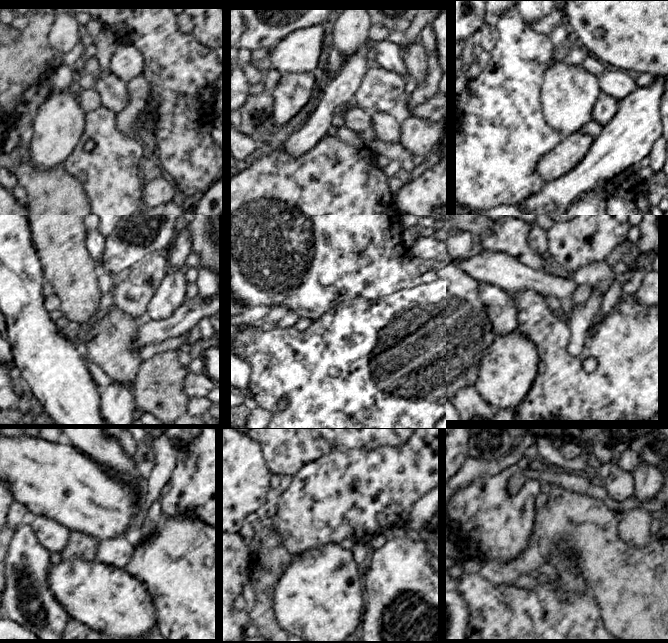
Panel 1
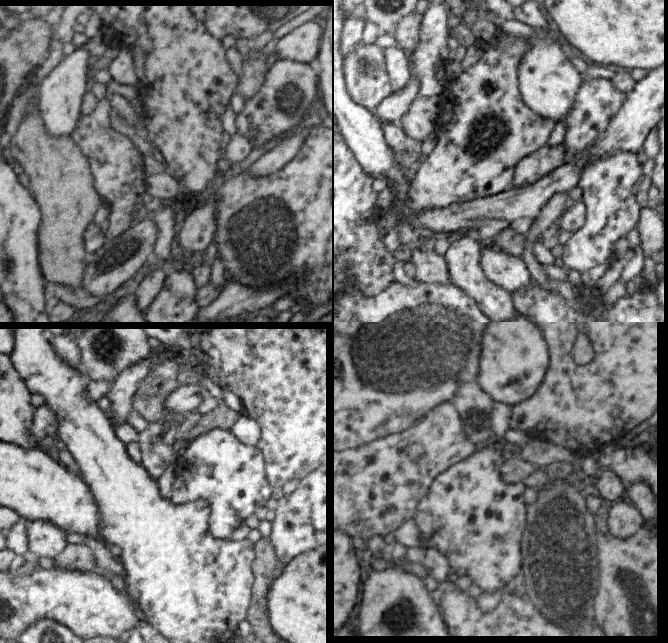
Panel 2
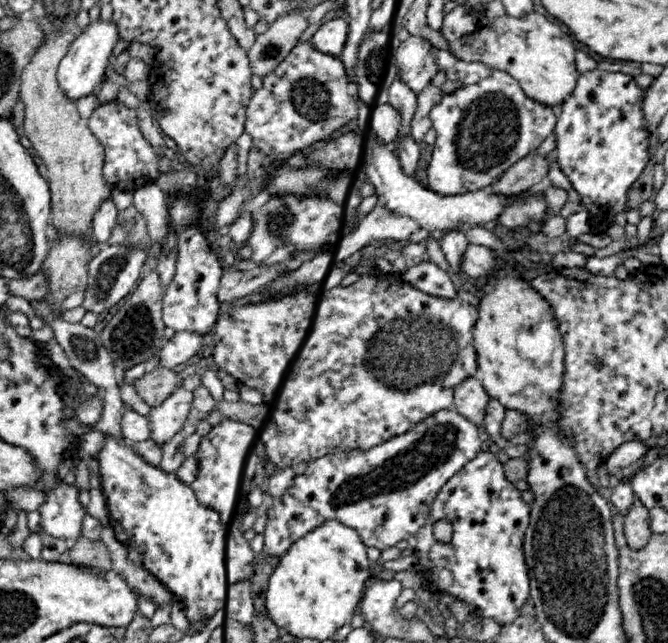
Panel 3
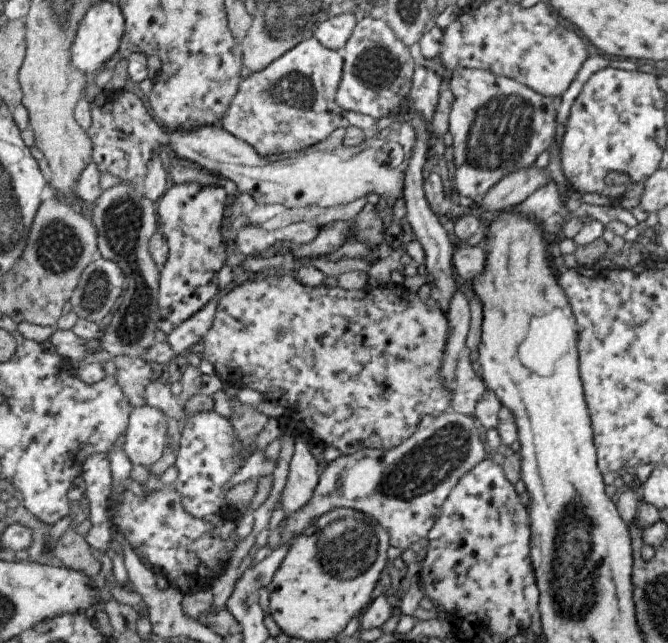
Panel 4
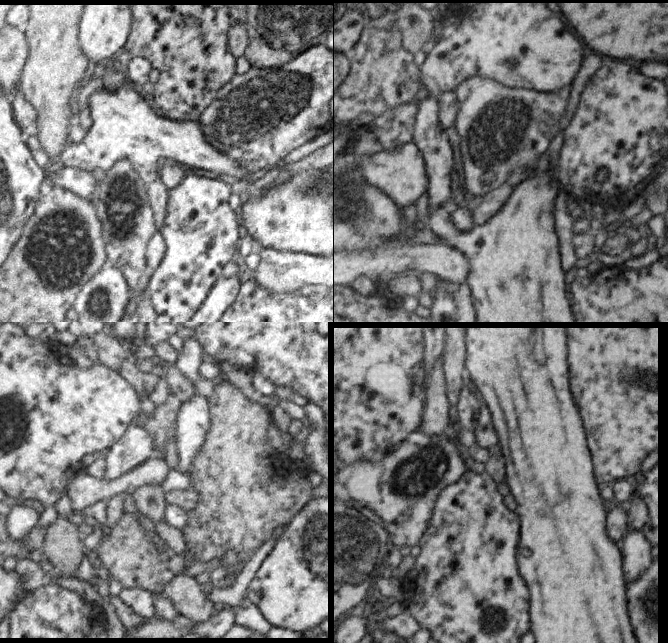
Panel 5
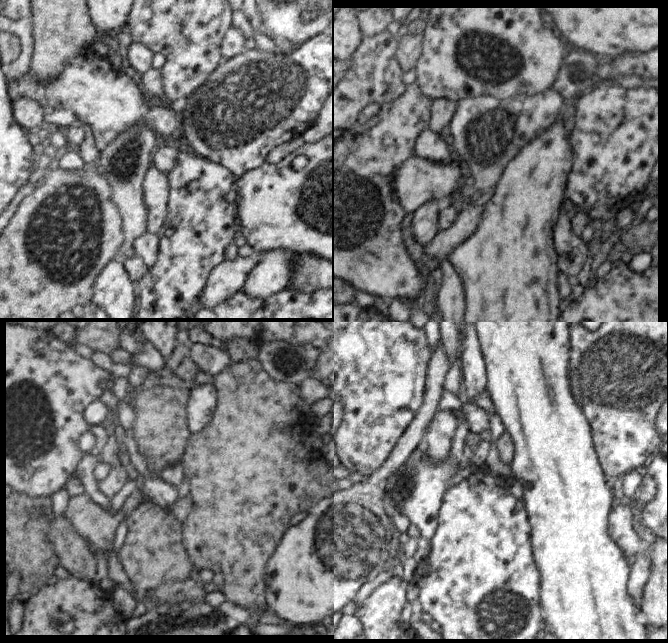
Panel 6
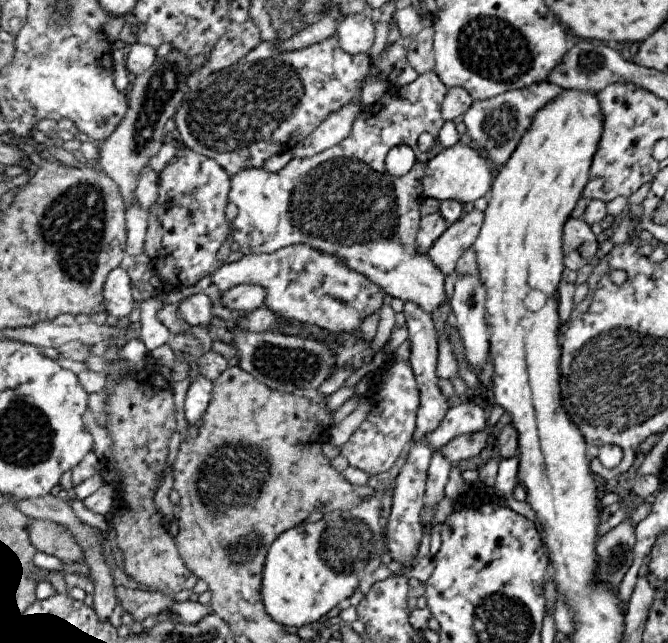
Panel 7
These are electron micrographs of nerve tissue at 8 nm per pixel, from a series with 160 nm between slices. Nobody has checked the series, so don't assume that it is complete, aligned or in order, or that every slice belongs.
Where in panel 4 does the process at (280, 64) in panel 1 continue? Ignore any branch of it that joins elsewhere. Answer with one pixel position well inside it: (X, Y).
(335, 34)

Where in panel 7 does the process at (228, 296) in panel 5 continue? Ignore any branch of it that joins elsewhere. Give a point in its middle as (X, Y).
(301, 284)

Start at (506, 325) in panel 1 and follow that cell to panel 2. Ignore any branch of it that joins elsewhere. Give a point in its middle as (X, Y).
(462, 258)

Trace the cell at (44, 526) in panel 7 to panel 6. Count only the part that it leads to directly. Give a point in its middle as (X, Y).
(77, 555)

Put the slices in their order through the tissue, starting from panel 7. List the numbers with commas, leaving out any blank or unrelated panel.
7, 6, 5, 4, 3, 2, 1

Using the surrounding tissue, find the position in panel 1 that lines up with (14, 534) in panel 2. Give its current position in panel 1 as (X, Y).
(15, 522)

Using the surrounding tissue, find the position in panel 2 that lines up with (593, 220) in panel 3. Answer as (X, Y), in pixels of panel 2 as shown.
(595, 222)

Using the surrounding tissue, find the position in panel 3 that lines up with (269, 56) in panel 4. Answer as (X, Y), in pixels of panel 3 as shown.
(279, 59)

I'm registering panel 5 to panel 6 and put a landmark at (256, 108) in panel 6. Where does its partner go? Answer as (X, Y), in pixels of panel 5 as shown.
(257, 117)

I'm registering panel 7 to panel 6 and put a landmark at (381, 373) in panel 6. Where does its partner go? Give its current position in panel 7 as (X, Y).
(383, 377)

